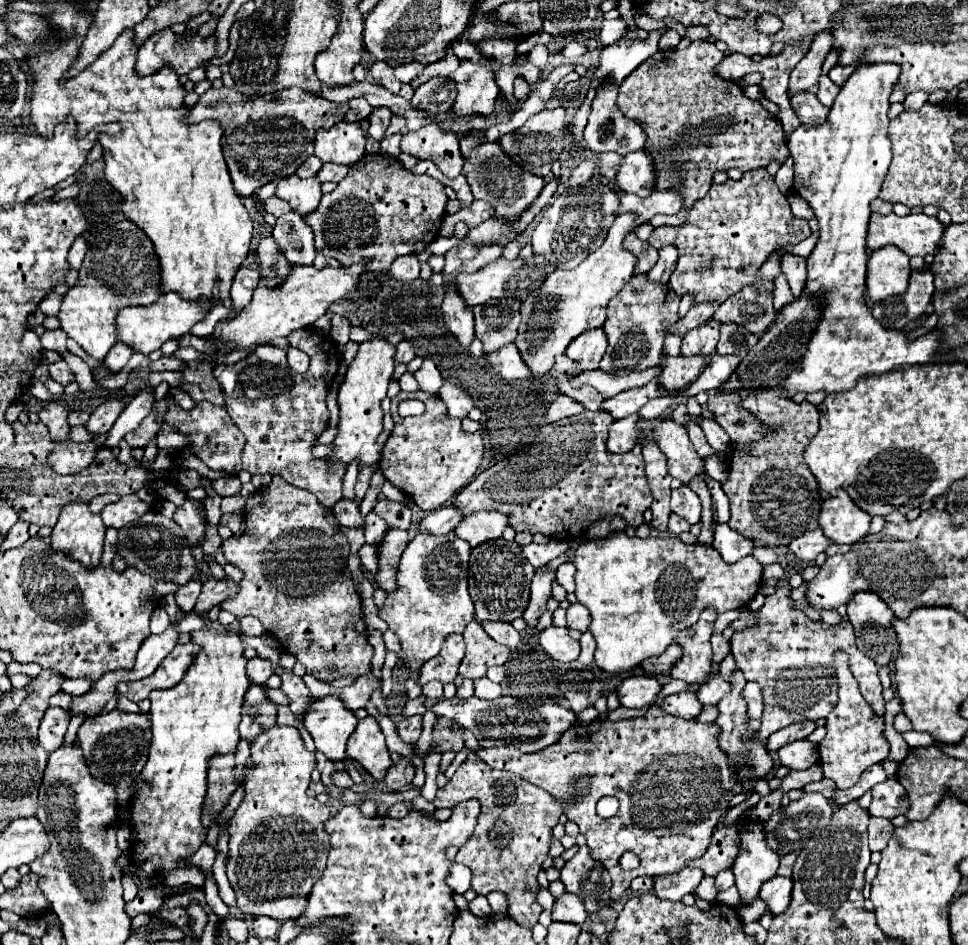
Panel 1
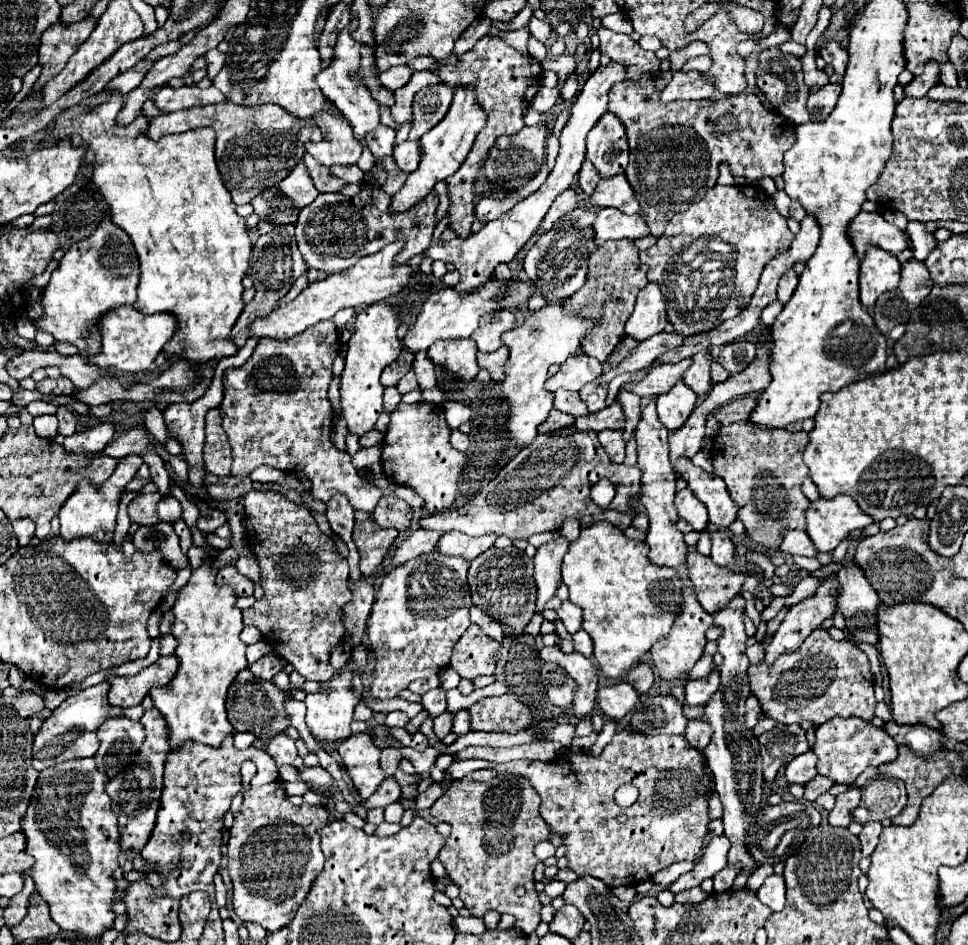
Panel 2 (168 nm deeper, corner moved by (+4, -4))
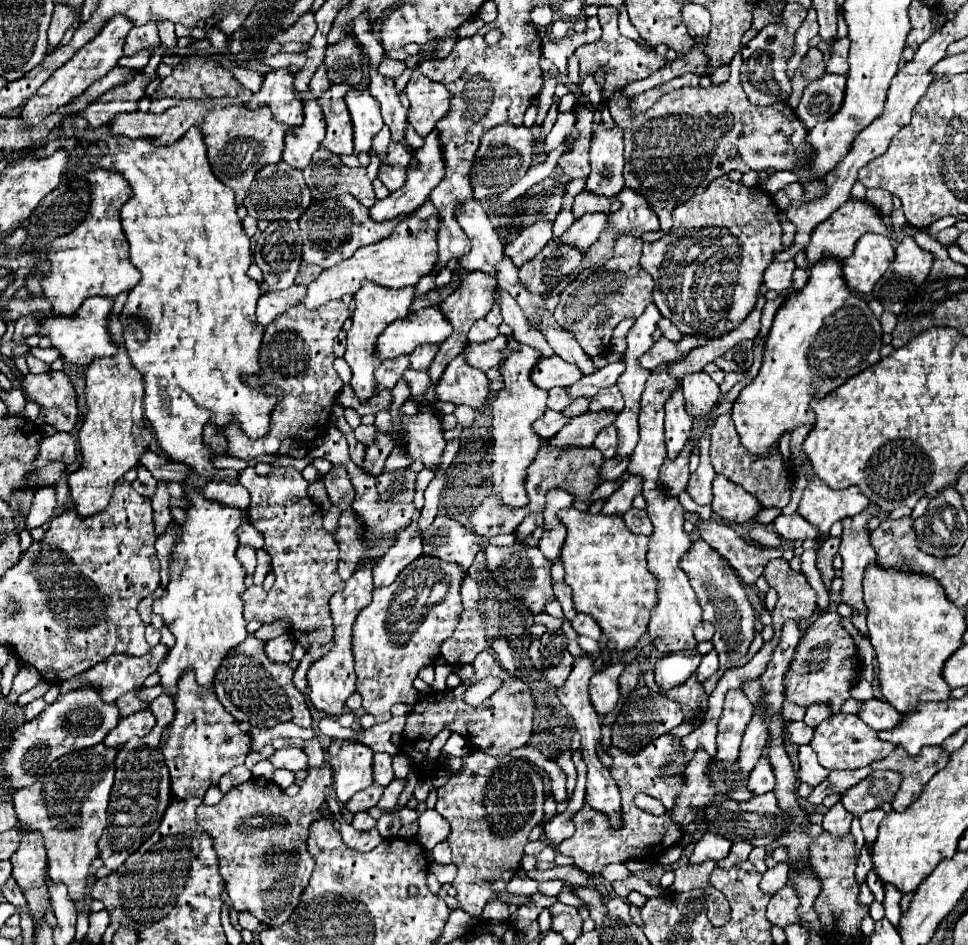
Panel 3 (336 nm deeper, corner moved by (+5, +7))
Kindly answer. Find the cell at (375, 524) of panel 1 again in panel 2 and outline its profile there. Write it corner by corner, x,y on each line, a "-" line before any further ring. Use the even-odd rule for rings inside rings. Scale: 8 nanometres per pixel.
322,321
306,329
304,333
298,333
284,341
260,339
250,359
242,367
230,369
224,375
224,399
220,403
222,427
232,445
232,475
250,475
260,465
270,465
280,471
304,473
312,485
314,499
326,503
336,493
342,493
348,497
354,509
362,509
372,515
378,499
382,497
382,491
376,489
372,483
364,481
354,469
350,455
338,451
330,441
334,413
328,401
328,385
332,381
332,361
338,355
338,349
338,331
332,321

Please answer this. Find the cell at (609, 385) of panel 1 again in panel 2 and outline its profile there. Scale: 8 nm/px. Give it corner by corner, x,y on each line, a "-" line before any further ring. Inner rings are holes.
684,359
674,365
660,365
660,367
652,369
638,383
624,383
620,391
632,389
632,393
636,393
640,397
656,397
660,393
668,393
676,385
676,381
682,379
682,373
688,369
688,365
690,365
690,359

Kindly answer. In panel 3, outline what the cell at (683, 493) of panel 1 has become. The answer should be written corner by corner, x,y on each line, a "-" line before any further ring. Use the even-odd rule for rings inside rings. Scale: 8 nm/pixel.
705,432
701,438
699,438
699,450
701,450
701,464
699,468
691,474
691,480
687,484
687,492
689,496
697,502
697,504
711,504
713,500
713,492
711,492
711,482
715,478
715,470
709,462
709,434

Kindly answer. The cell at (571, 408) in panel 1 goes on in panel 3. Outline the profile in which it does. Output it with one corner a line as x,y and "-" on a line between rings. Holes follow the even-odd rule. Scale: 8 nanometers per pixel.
547,410
535,424
533,424
533,430
535,434
541,438
541,440
549,440
553,438
569,420
561,414
561,412
553,412
553,410

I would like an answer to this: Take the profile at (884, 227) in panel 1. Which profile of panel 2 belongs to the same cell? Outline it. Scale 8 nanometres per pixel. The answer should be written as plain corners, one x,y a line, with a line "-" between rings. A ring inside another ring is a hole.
862,211
850,223
848,233
850,233
852,245
854,245
860,259
864,259
866,249
870,245
882,247
884,251
888,251
892,255
900,255
904,249
910,247
908,235
902,229
898,229
896,225
888,223
880,213

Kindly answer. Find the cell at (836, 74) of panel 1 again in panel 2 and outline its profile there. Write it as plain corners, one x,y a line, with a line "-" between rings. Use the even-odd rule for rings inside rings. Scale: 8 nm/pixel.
836,41
824,43
824,47
822,47
822,51
820,51
820,57
826,61
826,65
832,67
834,73
838,73
838,75
844,73
846,63
848,63
848,53
846,53
846,49
842,49

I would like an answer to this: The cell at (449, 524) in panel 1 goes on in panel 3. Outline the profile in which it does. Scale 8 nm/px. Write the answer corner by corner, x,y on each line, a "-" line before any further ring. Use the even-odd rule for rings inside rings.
411,522
409,528
401,530
397,542
387,550
387,556
377,562
373,568
373,586
383,588
395,582
399,572
421,556
421,532
417,534
417,522

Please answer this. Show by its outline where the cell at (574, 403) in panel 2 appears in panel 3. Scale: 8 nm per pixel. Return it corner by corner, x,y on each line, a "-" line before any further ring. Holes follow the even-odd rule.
553,388
549,392
549,398
547,398
547,408
549,410
557,410
561,412
565,406
569,406
573,400
567,396
567,392
563,388

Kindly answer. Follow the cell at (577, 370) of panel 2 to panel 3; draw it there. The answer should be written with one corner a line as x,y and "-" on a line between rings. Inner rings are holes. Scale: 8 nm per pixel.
557,354
549,358
539,358
535,368
531,370
531,380
541,390
551,390
553,386
571,386
581,378
581,370
575,364
565,362

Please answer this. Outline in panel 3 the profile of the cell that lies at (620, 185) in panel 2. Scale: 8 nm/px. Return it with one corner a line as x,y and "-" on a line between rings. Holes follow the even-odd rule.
581,192
573,200
573,216
581,218
583,214
593,214
593,212
605,212
611,214
619,210
619,200
617,198
603,198
603,196
593,196
589,192

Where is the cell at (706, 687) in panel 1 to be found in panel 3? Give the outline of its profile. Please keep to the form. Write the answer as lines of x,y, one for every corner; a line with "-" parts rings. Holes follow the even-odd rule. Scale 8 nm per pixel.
711,650
709,654
703,656
703,660
701,660
699,668
697,668
697,680
705,682
711,674
717,672
717,668
719,668
719,658
717,658
717,652

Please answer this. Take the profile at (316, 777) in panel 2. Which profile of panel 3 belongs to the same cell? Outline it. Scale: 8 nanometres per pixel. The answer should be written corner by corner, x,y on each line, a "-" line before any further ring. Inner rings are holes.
283,746
283,748
275,750
273,756
269,756
269,762
275,768
285,768
291,772
307,770
307,756
301,748
295,748
295,746

